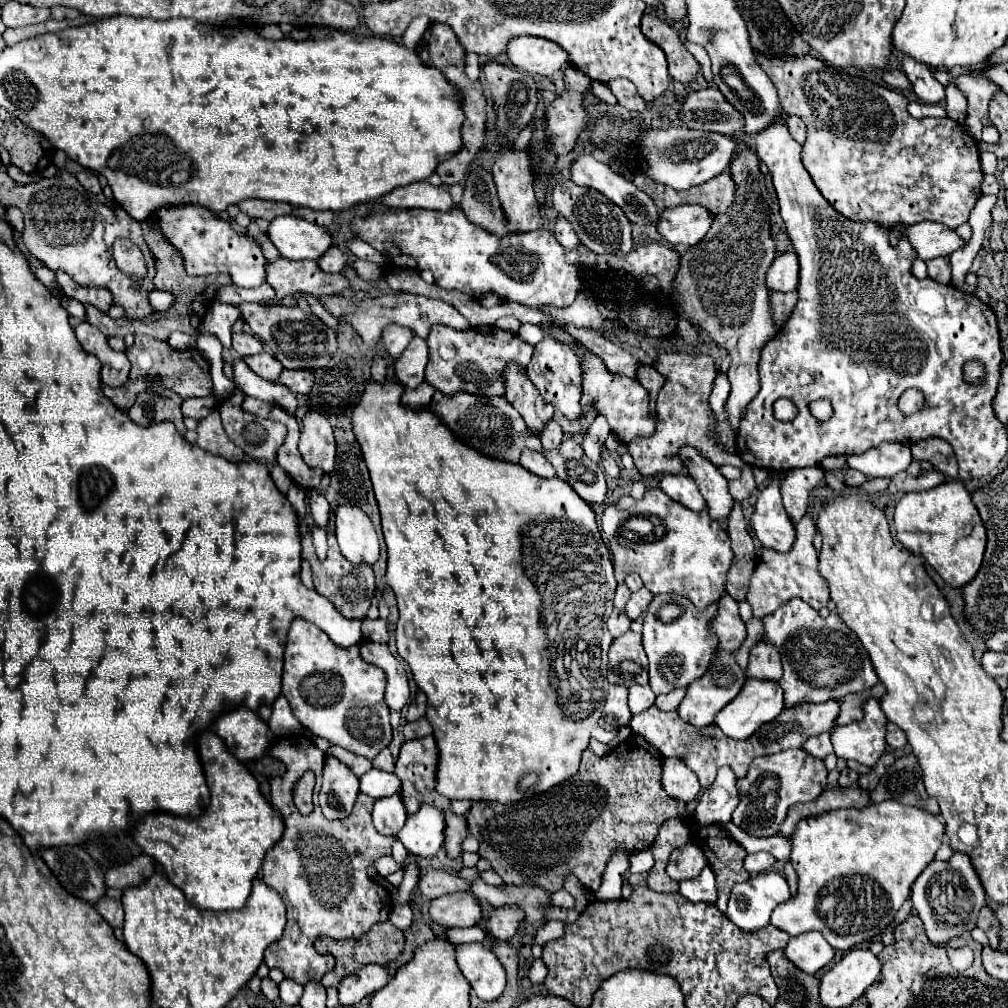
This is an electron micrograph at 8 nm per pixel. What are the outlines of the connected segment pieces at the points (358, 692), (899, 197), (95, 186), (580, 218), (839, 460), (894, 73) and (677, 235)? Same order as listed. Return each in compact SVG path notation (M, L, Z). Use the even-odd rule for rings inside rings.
M295 618L289 628L283 666L283 692L293 714L313 734L343 746L353 754L373 760L391 742L389 708L385 706L385 674L361 662L357 646L339 648L329 636L305 618Z
M755 50L755 58L777 86L785 112L799 116L807 124L807 142L803 144L803 164L819 192L835 210L859 222L875 220L887 226L917 224L923 220L941 222L949 228L969 220L977 204L983 182L979 146L971 144L969 132L951 118L917 120L907 112L907 100L901 92L879 86L871 80L851 76L845 70L829 66L811 54L779 58Z
M83 170L81 174L77 174L77 180L79 180L89 192L93 192L93 194L101 194L101 184L99 184L99 180L97 180L97 176L95 176L93 172Z
M571 180L559 182L557 184L557 212L573 224L581 244L589 246L589 250L597 254L603 254L603 252L627 254L633 248L631 222L625 218L625 214L621 212L617 204L613 204L609 198L605 198L605 194L593 188L577 186Z
M829 456L829 458L823 458L823 462L821 462L821 468L825 470L825 472L833 472L833 470L841 470L841 468L845 468L845 456Z
M885 70L883 78L885 78L885 82L889 86L893 86L897 90L911 90L911 82L909 82L909 78L901 70Z
M697 204L665 208L657 220L657 232L673 246L697 244L711 228L713 216Z

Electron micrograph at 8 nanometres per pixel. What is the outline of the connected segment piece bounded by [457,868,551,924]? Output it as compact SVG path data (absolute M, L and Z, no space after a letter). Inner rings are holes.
M461 868L457 872L459 878L467 880L471 886L471 892L491 904L493 908L521 908L525 914L525 922L527 924L535 924L539 920L543 920L543 906L551 904L549 902L549 892L541 890L541 888L531 888L531 886L489 886L487 882L481 880L477 868Z

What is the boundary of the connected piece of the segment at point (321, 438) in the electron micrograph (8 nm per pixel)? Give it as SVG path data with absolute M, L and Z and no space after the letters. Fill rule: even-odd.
M309 408L303 418L299 452L311 468L331 472L335 466L335 436L329 420L315 408Z

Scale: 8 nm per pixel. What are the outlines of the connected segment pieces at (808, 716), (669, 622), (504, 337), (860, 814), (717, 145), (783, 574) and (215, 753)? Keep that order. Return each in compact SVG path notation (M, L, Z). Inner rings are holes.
M827 700L821 704L815 702L799 702L791 708L785 708L775 720L763 724L755 734L751 734L745 740L735 740L725 736L723 732L717 732L713 736L709 734L701 734L701 730L689 722L683 722L681 716L673 710L673 712L663 712L657 706L651 706L649 710L643 710L639 714L633 714L629 726L633 728L633 732L641 734L649 744L657 746L657 750L661 750L661 754L665 758L679 758L685 766L689 766L703 788L709 788L717 776L717 770L721 766L729 766L737 778L745 776L749 770L749 764L757 758L757 756L765 756L765 754L775 754L787 748L801 748L803 742L809 736L827 732L833 728L835 718L839 714L839 702L837 700Z
M667 592L653 596L643 618L643 646L649 658L649 686L655 694L667 694L679 686L689 686L695 678L701 678L707 672L719 644L719 638L711 628L715 612L717 604L699 610L683 594Z
M435 324L431 328L431 334L427 338L429 344L429 364L425 370L425 380L433 384L443 394L455 394L459 390L481 394L481 396L503 396L503 382L501 382L501 370L509 362L517 362L519 366L527 366L529 358L533 354L533 348L525 344L517 334L505 332L495 326L479 326L473 330L453 330L443 324ZM451 342L455 346L455 358L443 360L439 356L439 344Z
M893 800L869 804L861 810L847 808L803 818L791 836L793 852L789 860L797 872L797 894L773 910L771 924L791 936L817 930L835 950L849 950L859 942L883 934L891 928L893 918L907 900L915 878L939 850L941 832L945 834L945 828L933 814Z
M691 128L649 130L649 134L641 134L639 144L649 160L649 168L645 170L647 176L675 190L687 190L691 186L699 186L701 182L707 182L709 178L729 170L731 160L739 150L739 142L735 142L727 134L691 130Z
M808 513L805 514L797 522L795 528L797 528L797 538L793 542L791 552L781 554L781 552L773 552L773 550L763 550L765 558L761 552L761 558L759 558L757 570L751 578L751 588L747 594L747 602L751 604L755 618L763 618L763 616L771 614L773 610L777 610L777 606L781 606L783 602L787 602L793 596L799 596L815 610L826 607L829 602L829 584L819 574L819 554L813 548L813 536L817 534L813 518Z
M215 732L201 734L199 758L211 790L211 804L205 814L197 820L149 814L131 836L145 854L165 868L169 880L185 892L191 906L213 912L241 910L267 850L283 838L285 822L281 812L273 810L273 804L261 794L255 776L225 748Z

